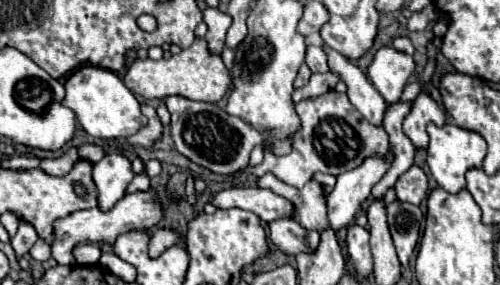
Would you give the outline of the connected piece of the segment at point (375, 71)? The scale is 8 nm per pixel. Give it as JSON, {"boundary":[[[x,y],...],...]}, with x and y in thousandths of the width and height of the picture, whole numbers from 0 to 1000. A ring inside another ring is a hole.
{"boundary":[[[784,158],[756,172],[744,228],[736,235],[736,270],[744,298],[760,319],[772,361],[792,361],[804,333],[804,312],[816,270],[828,249],[824,193],[788,172]]]}

